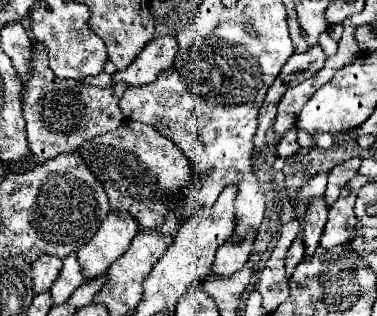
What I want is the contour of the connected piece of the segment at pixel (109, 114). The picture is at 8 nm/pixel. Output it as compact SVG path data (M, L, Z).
M33 42L33 58L31 58L33 74L27 84L27 92L23 92L23 116L27 122L27 140L31 152L39 160L55 158L63 152L77 150L83 142L113 132L125 120L119 110L119 98L128 85L123 82L113 84L112 88L93 88L89 84L77 80L61 80L57 78L47 60L47 52L39 42Z

